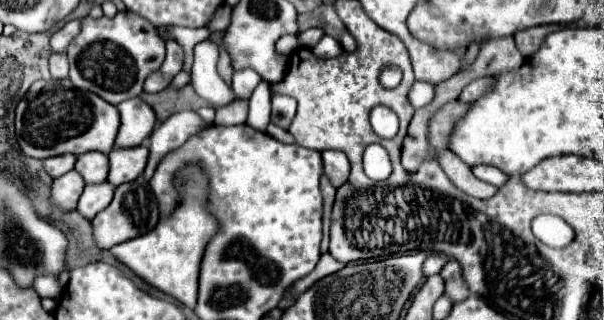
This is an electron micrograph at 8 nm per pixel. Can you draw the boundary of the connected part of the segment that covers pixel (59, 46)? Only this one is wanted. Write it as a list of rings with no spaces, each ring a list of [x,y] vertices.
[[[71,20],[67,22],[61,30],[57,30],[51,36],[51,48],[53,52],[65,52],[65,48],[69,46],[69,42],[81,32],[81,20]]]

